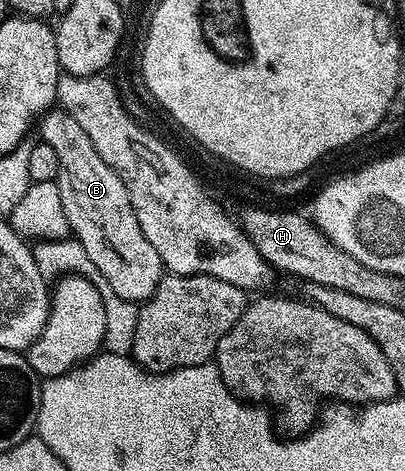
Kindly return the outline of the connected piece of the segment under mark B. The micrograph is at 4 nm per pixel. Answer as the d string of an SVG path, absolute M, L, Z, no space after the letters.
M52 109L42 116L37 123L39 135L47 142L49 150L55 154L55 159L59 162L59 175L57 182L61 189L61 205L65 205L65 217L70 234L89 253L89 261L97 265L104 283L113 289L113 293L124 297L146 297L155 292L155 287L165 274L165 268L161 257L157 257L157 249L149 245L149 237L141 233L141 225L137 225L137 213L133 213L133 205L129 201L129 193L117 177L117 173L109 166L93 149L93 141L89 141L85 129L69 117L69 113L62 109Z

